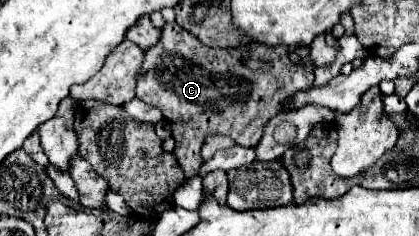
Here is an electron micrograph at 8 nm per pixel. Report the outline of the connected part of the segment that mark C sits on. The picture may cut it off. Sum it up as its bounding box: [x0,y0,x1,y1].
[135,22,313,178]

